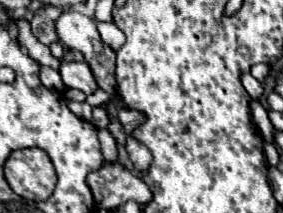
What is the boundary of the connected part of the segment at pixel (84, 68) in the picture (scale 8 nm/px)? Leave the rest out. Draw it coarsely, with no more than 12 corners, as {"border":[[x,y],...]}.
{"border":[[59,60],[59,74],[67,88],[85,94],[97,90],[85,62]]}

